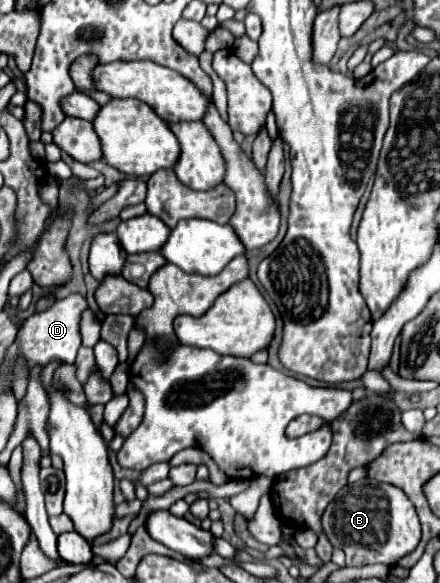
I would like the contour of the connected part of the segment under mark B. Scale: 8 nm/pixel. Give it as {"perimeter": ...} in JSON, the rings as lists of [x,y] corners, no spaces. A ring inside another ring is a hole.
{"perimeter":[[[369,479],[345,485],[325,509],[321,527],[329,543],[345,551],[347,567],[371,563],[391,567],[403,559],[407,551],[413,551],[421,539],[421,525],[407,495],[393,485],[375,483]]]}

